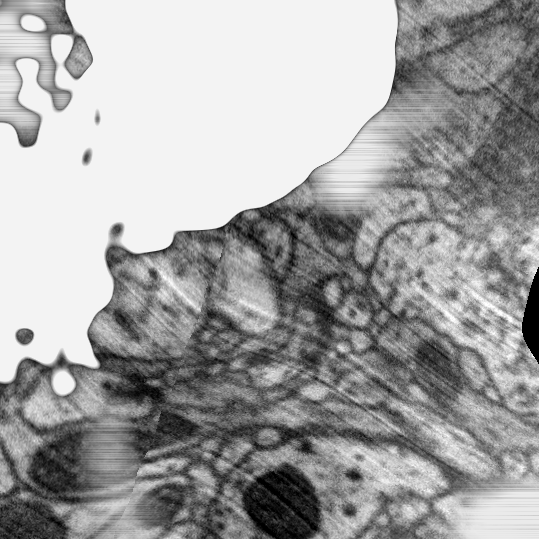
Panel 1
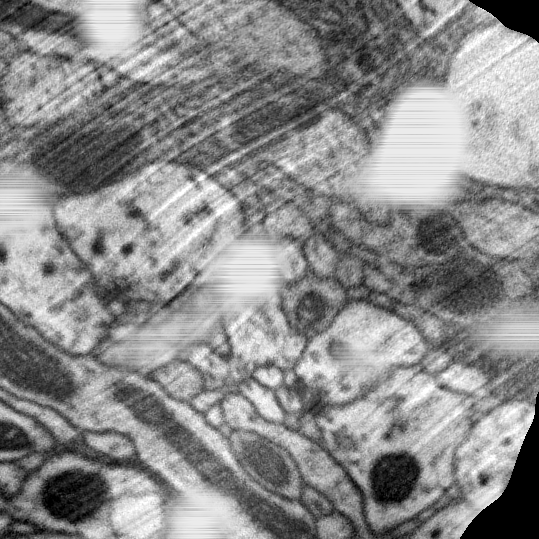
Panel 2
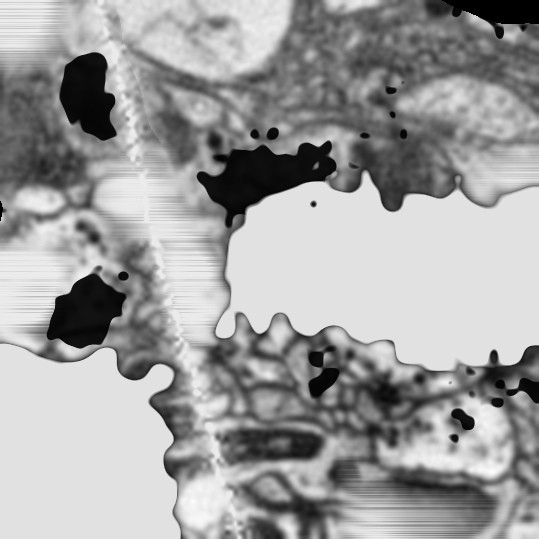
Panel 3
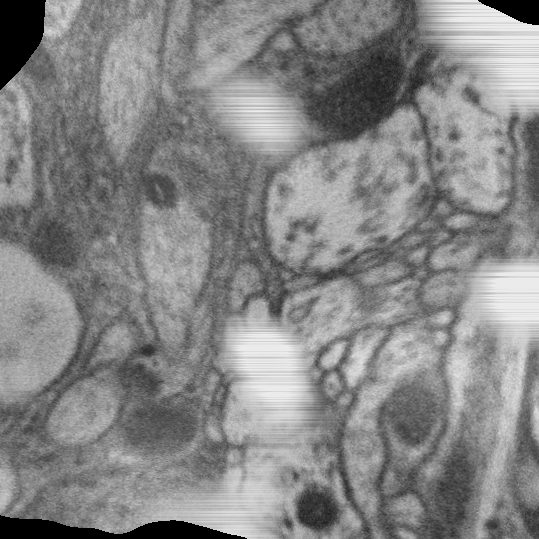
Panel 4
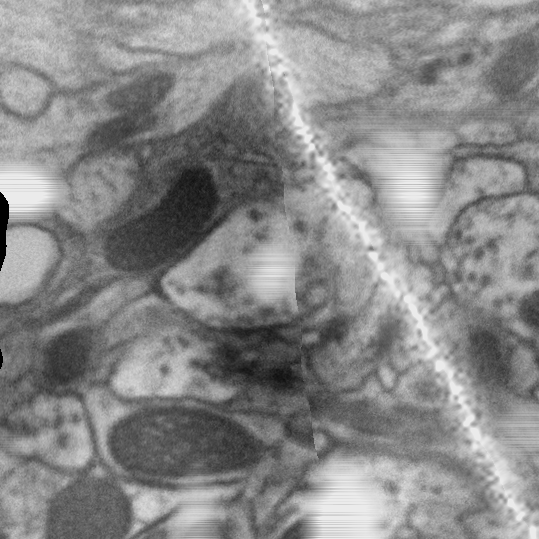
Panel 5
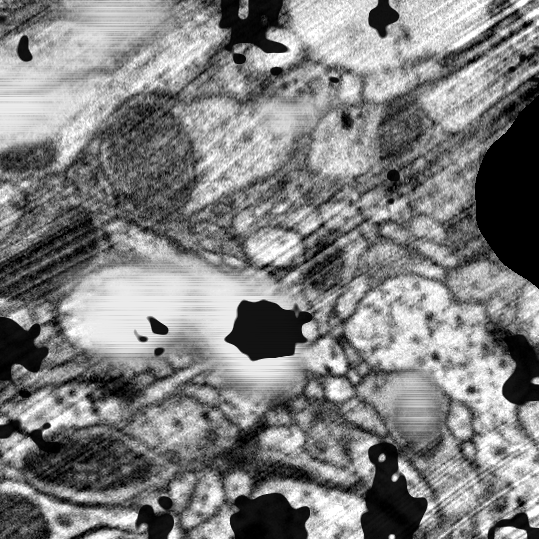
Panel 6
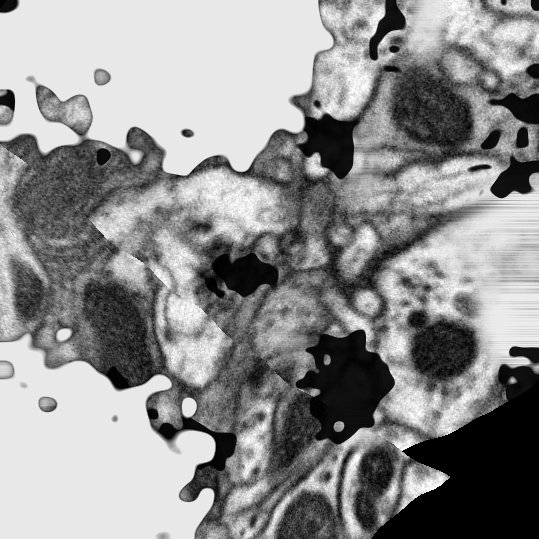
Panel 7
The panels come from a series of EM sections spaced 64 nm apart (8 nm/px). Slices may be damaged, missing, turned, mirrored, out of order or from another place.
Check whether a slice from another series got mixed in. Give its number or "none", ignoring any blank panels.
none

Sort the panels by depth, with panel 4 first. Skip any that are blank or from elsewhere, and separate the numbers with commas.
4, 2, 3, 5, 1, 6, 7

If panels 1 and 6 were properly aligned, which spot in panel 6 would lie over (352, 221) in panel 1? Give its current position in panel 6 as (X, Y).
(341, 276)

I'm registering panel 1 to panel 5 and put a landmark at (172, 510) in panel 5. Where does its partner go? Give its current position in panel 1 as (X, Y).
(111, 517)

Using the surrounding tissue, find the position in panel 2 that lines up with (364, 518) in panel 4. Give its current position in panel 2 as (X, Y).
(363, 516)

